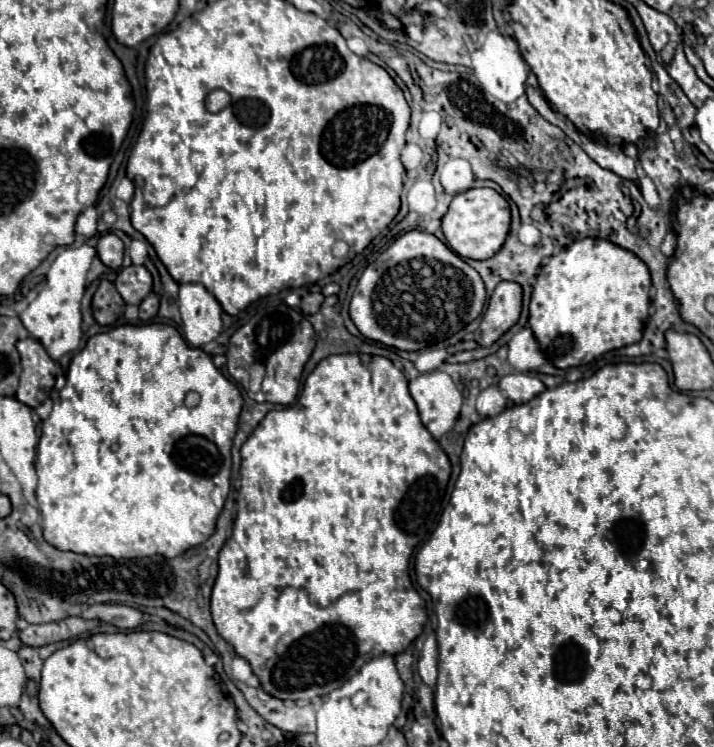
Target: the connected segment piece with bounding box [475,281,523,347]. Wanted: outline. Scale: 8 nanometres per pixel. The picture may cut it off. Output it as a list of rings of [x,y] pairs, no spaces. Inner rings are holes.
[[[503,281],[495,287],[485,315],[475,331],[475,341],[481,347],[491,347],[505,331],[509,331],[521,315],[523,291],[513,281]]]

